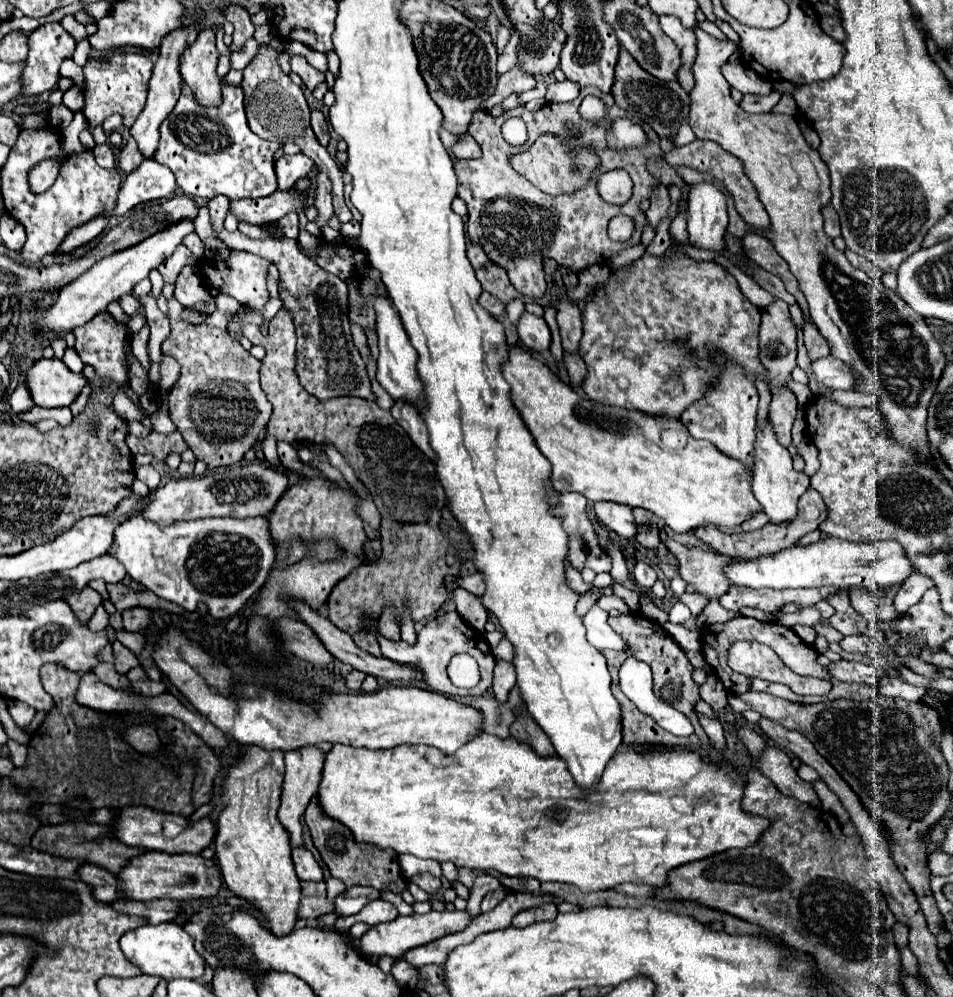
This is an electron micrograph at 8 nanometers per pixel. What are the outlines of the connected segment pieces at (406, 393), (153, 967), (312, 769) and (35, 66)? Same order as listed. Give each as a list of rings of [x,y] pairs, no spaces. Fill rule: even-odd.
[[[377,298],[377,336],[379,336],[379,360],[377,360],[377,382],[391,394],[391,398],[405,398],[411,400],[415,406],[419,406],[421,400],[421,380],[417,378],[415,362],[417,352],[409,344],[409,338],[405,334],[405,328],[401,326],[399,314],[393,308],[389,298]]]
[[[175,922],[157,924],[157,926],[151,926],[151,924],[139,926],[137,930],[127,932],[119,940],[119,944],[121,944],[121,950],[125,952],[125,956],[133,964],[137,964],[143,974],[159,976],[165,980],[173,980],[173,978],[199,980],[207,968],[205,960],[193,948],[193,938],[183,930],[181,924],[175,924]]]
[[[305,746],[293,752],[285,754],[285,782],[283,782],[283,800],[279,808],[279,822],[283,828],[287,828],[291,846],[303,846],[303,826],[301,826],[301,816],[311,800],[313,794],[317,794],[317,784],[321,780],[321,768],[323,768],[325,754],[317,746]]]
[[[59,22],[43,24],[29,36],[29,56],[25,60],[21,92],[27,98],[53,90],[57,84],[59,64],[71,58],[75,50],[73,38],[63,30]]]

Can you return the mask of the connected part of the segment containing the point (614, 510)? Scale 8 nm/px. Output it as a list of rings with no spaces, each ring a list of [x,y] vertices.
[[[597,502],[595,504],[595,514],[617,536],[635,538],[637,524],[635,524],[635,518],[633,518],[633,512],[631,512],[629,506],[615,504],[615,502]]]

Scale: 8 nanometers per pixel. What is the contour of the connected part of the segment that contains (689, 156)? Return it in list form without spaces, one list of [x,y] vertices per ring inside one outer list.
[[[693,140],[693,142],[687,144],[687,146],[675,146],[671,152],[665,154],[665,160],[667,160],[673,168],[685,164],[685,166],[691,166],[691,168],[695,168],[695,170],[699,170],[699,172],[707,172],[707,174],[711,174],[713,178],[721,180],[721,182],[725,184],[725,188],[733,194],[737,212],[743,216],[743,220],[745,220],[747,224],[757,226],[757,228],[769,228],[769,216],[767,216],[765,208],[761,206],[761,200],[759,200],[759,196],[757,196],[755,186],[753,186],[751,180],[745,176],[745,170],[743,170],[741,160],[735,158],[735,156],[731,156],[731,154],[725,152],[723,148],[717,148],[715,142],[709,142],[709,140]]]

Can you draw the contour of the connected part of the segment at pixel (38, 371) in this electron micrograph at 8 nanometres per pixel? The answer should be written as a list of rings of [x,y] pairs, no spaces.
[[[39,358],[25,374],[31,400],[41,408],[69,406],[87,384],[83,374],[71,372],[57,358]]]

